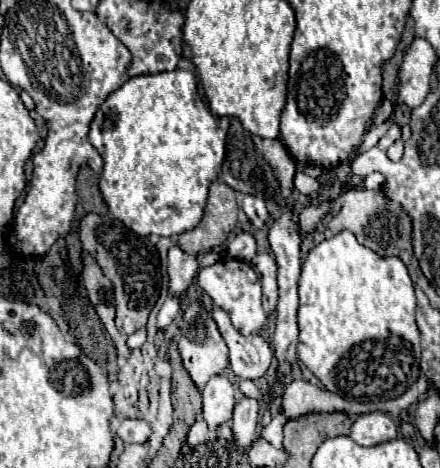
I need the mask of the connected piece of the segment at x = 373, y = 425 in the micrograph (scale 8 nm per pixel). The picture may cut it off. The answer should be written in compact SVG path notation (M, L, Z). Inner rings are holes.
M383 411L363 413L351 427L351 439L363 447L371 447L397 437L397 423Z

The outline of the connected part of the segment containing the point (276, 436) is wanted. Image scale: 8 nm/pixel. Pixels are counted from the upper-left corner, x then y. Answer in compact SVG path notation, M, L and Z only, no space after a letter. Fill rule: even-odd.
M279 413L277 417L273 417L273 421L261 431L261 437L267 439L273 447L281 449L283 447L283 425L287 423L287 417L283 413Z

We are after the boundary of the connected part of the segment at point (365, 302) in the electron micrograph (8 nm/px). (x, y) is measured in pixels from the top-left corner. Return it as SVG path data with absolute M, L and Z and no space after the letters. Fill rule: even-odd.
M349 231L323 239L305 255L299 275L297 323L299 361L331 393L359 403L385 401L399 397L419 377L415 291L407 267L399 257L377 255Z

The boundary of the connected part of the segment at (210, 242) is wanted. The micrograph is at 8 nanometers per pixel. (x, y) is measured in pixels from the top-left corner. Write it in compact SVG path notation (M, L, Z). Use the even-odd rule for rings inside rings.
M215 179L209 187L209 199L199 225L179 235L179 245L185 253L197 255L219 247L237 223L237 199L235 191L223 181Z

